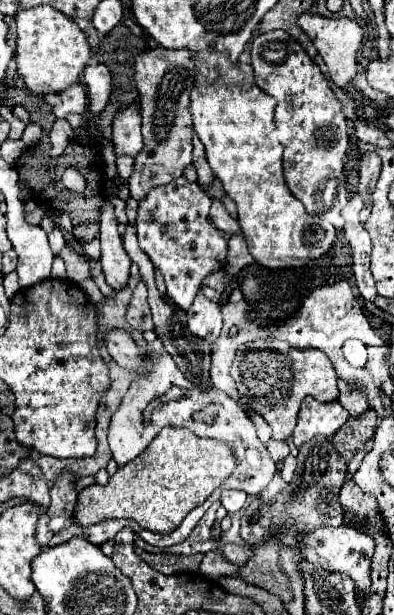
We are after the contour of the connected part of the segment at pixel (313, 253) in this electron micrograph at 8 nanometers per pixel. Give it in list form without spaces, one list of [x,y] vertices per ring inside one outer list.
[[[211,52],[211,54],[193,54],[193,62],[197,68],[195,74],[195,88],[191,92],[191,114],[193,126],[199,140],[205,146],[207,162],[213,174],[223,182],[227,196],[237,204],[239,212],[239,226],[243,236],[249,244],[251,256],[267,268],[297,268],[305,266],[309,260],[323,256],[333,240],[335,228],[327,222],[319,222],[317,218],[309,216],[303,204],[289,192],[283,170],[281,170],[281,154],[283,146],[275,138],[275,122],[273,110],[277,102],[257,88],[253,82],[253,68],[251,64],[231,64],[227,52]]]

